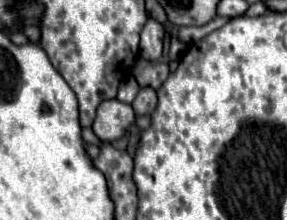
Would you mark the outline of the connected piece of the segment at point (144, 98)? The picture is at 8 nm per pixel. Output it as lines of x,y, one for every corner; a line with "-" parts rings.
142,87
132,103
136,115
148,115
156,107
156,91
152,87

